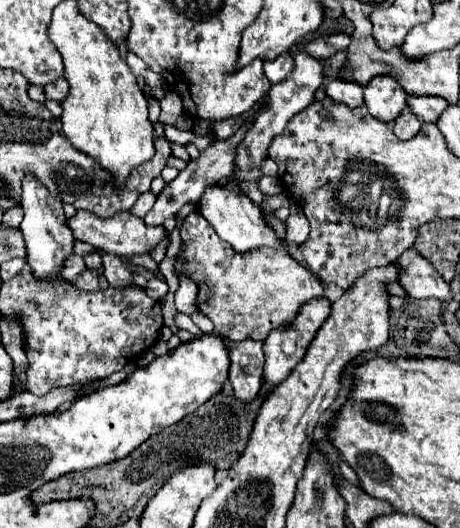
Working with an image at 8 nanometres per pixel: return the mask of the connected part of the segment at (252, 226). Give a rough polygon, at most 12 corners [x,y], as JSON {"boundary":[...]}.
{"boundary":[[209,186],[201,216],[233,250],[281,248],[259,208],[225,186]]}

